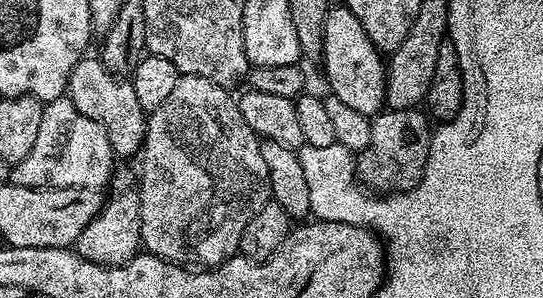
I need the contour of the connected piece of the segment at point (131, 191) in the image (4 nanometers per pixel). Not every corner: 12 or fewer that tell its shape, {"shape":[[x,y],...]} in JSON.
{"shape":[[113,170],[112,196],[74,249],[117,267],[141,250],[138,175]]}

